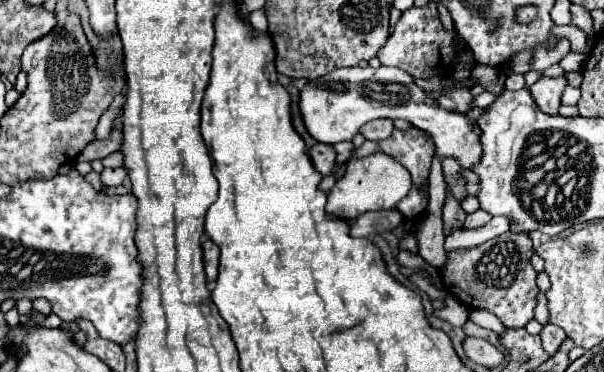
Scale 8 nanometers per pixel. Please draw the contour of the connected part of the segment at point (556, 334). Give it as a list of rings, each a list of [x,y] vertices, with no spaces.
[[[548,323],[548,325],[544,325],[544,329],[542,329],[542,333],[540,333],[540,339],[542,339],[544,349],[546,349],[550,355],[554,355],[554,351],[558,351],[558,347],[560,347],[560,343],[566,339],[566,335],[564,335],[564,331],[562,331],[560,327]]]

